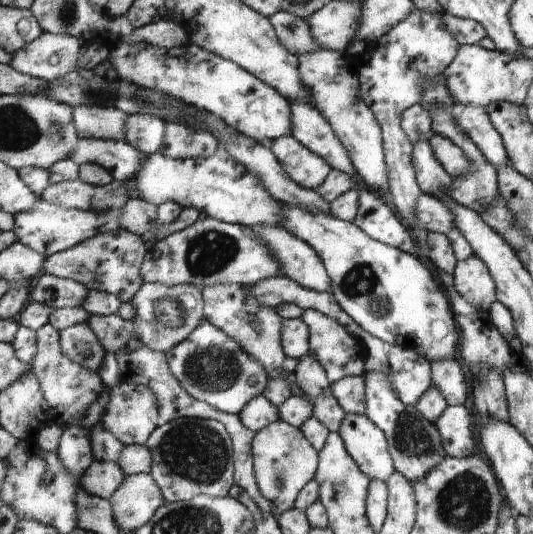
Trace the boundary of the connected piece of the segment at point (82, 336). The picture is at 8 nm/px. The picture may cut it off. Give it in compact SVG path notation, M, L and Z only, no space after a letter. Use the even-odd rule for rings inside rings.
M88 323L76 324L59 332L61 350L86 370L97 372L101 366L104 351Z

